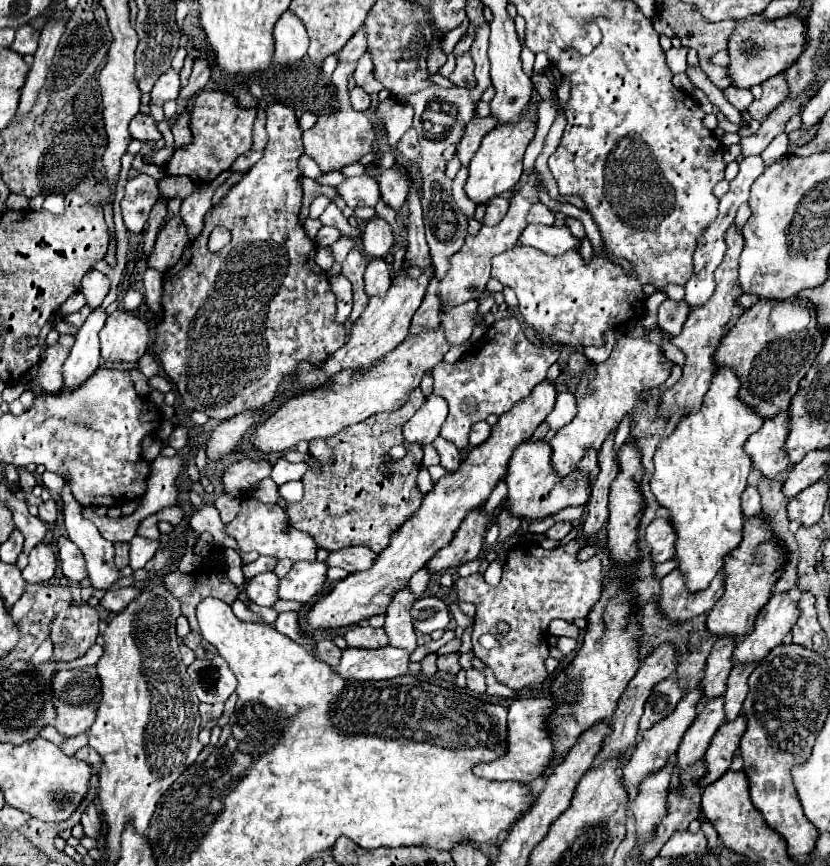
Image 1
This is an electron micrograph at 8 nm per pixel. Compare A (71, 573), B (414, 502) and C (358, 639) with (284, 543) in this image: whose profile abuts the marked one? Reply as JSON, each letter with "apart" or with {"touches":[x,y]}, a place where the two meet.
{"A":"apart","B":{"touches":[300,529]},"C":"apart"}

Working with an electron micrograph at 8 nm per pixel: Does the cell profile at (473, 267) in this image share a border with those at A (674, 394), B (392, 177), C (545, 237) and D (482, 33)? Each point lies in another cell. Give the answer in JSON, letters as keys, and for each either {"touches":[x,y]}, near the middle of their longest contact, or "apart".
{"A":"apart","B":"apart","C":{"touches":[523,232]},"D":{"touches":[451,256]}}

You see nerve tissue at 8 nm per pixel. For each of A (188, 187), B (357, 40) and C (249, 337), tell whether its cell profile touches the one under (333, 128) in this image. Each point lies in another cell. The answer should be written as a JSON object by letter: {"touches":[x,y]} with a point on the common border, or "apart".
{"A":"apart","B":{"touches":[347,61]},"C":{"touches":[302,142]}}

